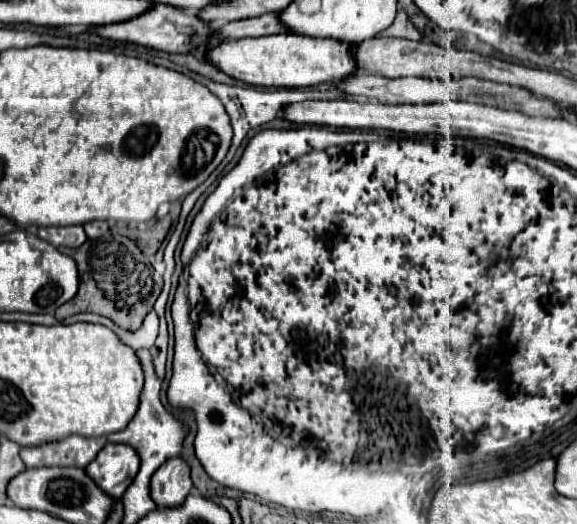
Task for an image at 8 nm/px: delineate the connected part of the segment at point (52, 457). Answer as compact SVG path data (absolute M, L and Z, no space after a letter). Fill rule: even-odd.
M71 435L57 443L45 443L39 447L23 447L21 459L25 467L41 467L41 465L73 465L73 467L85 467L89 465L97 453L105 447L105 437L79 437Z

